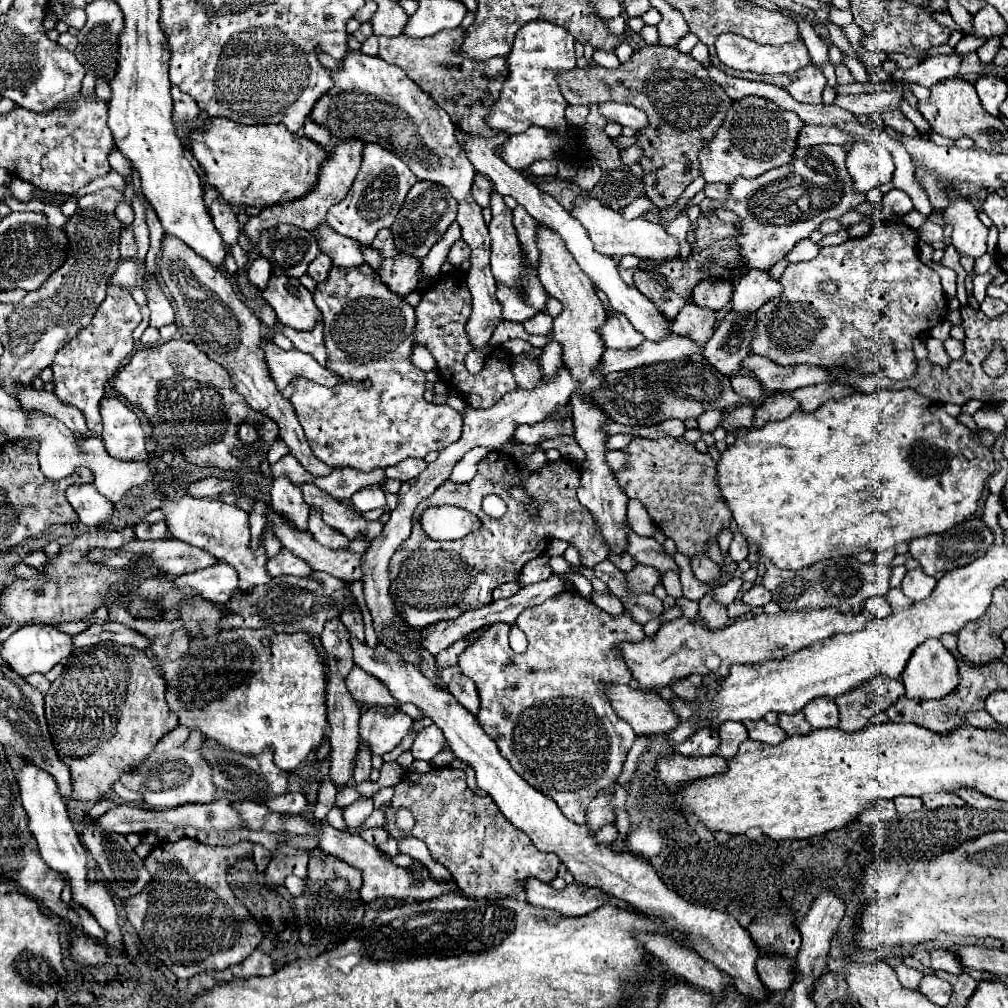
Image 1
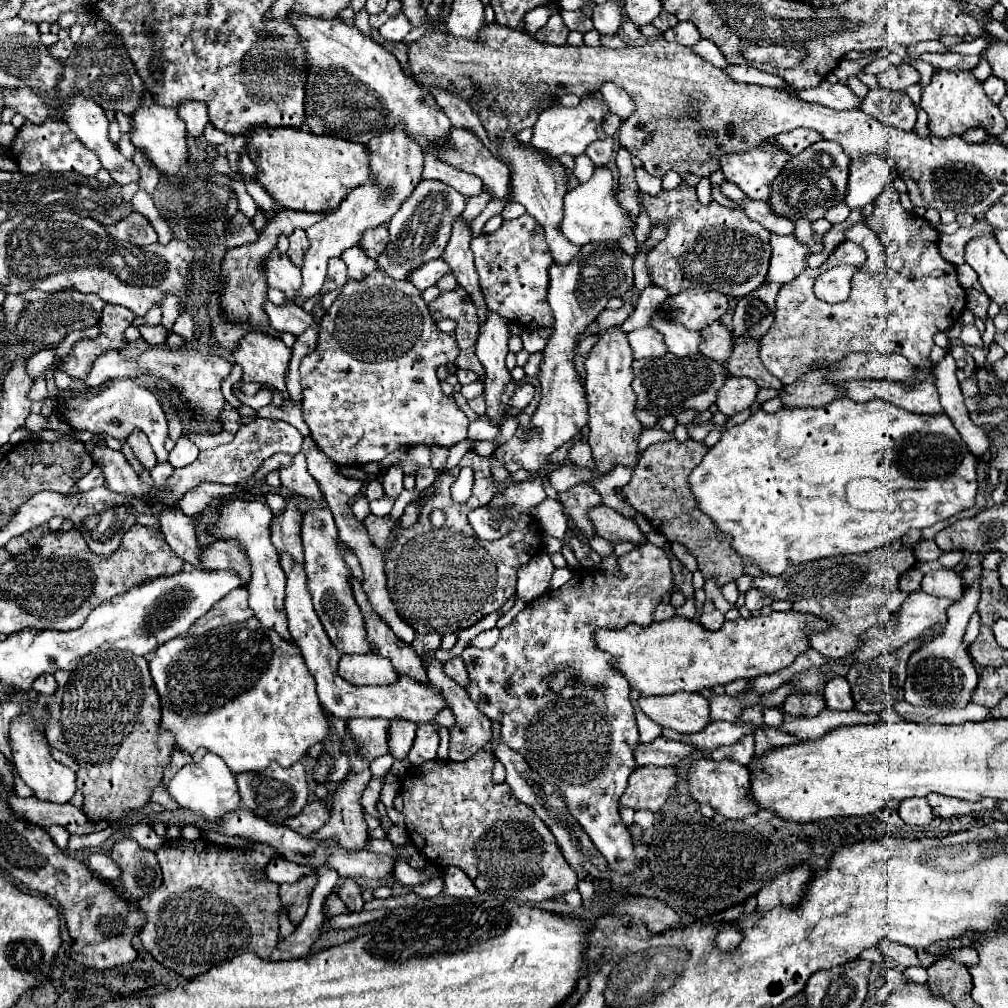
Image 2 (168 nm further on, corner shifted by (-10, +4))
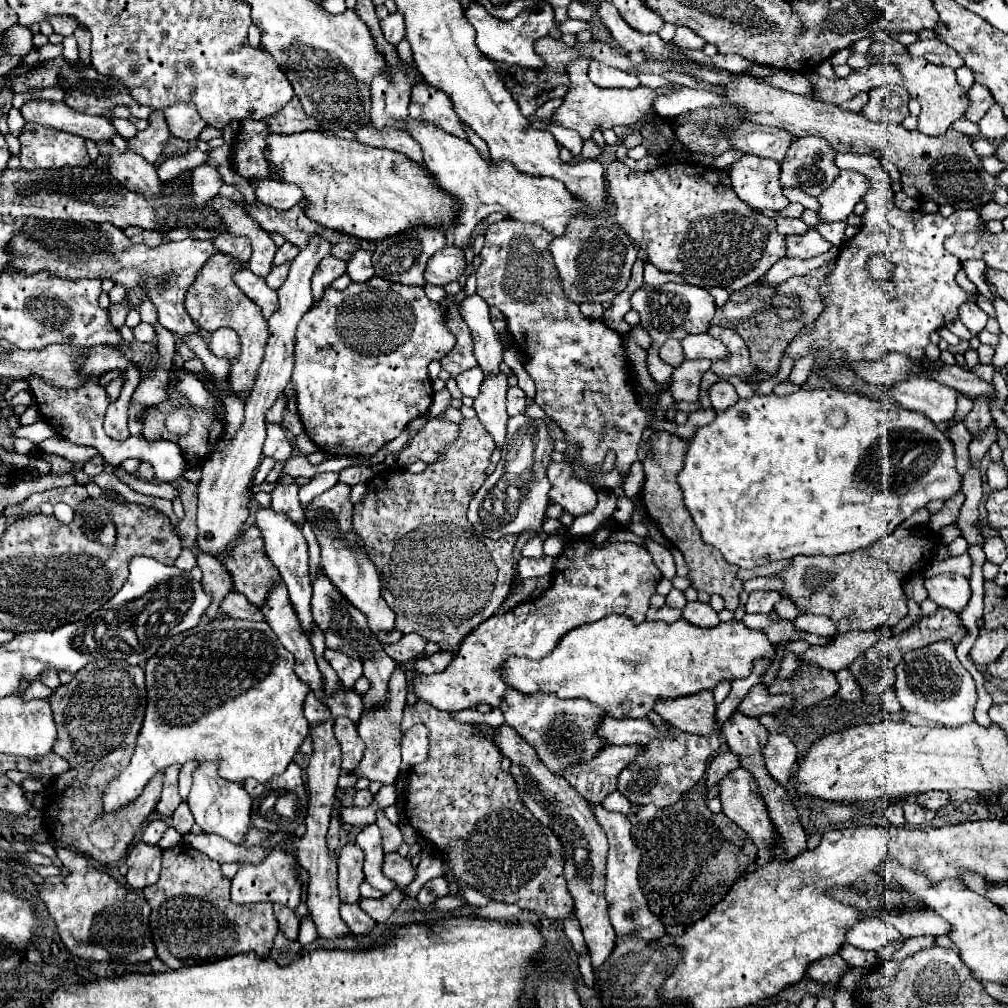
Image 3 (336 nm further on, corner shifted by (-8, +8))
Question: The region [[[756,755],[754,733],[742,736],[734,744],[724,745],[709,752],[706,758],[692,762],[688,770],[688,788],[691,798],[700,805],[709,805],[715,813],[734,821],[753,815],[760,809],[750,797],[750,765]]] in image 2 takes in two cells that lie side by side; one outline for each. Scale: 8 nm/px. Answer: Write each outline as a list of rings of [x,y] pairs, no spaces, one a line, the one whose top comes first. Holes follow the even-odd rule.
[[[754,733],[742,736],[742,739],[737,740],[734,744],[724,745],[715,748],[709,752],[708,756],[716,761],[724,759],[731,759],[735,763],[741,764],[745,767],[750,765],[752,757],[756,755],[754,748]]]
[[[709,756],[692,762],[688,768],[688,788],[691,798],[700,805],[709,805],[715,813],[734,821],[753,815],[760,809],[750,797],[750,773],[748,767],[731,759],[716,761]]]

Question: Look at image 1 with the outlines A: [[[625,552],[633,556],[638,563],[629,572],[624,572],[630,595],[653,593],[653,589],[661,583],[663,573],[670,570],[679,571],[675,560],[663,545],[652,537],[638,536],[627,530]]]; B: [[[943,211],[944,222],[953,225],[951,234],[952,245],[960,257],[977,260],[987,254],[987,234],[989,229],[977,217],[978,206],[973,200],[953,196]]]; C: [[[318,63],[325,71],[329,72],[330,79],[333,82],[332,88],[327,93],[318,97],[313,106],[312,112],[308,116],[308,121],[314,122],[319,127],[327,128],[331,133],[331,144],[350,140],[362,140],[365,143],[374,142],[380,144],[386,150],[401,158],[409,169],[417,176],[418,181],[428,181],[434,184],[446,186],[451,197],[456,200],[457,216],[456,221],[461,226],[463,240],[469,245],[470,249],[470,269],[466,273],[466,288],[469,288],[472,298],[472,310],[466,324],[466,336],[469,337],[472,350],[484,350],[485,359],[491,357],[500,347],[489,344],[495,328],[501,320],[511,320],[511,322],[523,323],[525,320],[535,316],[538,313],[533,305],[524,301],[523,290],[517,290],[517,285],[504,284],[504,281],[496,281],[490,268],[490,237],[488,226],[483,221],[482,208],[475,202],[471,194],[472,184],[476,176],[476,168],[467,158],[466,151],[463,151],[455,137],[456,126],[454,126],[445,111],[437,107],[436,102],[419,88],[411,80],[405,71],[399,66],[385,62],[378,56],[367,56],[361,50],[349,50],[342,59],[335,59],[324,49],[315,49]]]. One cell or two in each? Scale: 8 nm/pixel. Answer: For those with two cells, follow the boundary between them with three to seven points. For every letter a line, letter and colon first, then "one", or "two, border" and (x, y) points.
A: two, border (638, 564), (651, 565), (661, 574)
B: one
C: two, border (496, 281), (494, 295), (500, 305), (502, 319)

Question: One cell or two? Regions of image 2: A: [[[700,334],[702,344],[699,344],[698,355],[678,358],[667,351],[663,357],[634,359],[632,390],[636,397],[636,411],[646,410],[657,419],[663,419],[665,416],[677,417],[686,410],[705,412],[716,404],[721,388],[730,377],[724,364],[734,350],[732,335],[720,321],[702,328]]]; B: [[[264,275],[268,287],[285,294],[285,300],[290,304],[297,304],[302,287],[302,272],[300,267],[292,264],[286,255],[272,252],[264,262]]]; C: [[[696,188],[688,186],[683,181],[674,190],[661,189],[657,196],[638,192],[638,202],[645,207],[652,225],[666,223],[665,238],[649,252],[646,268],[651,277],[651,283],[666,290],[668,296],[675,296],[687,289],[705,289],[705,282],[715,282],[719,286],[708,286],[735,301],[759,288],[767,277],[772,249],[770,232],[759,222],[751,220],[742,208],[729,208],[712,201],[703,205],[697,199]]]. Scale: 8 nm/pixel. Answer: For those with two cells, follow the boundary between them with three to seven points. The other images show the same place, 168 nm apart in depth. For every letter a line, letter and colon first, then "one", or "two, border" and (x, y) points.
A: two, border (699, 353), (718, 360), (723, 365)
B: one
C: one

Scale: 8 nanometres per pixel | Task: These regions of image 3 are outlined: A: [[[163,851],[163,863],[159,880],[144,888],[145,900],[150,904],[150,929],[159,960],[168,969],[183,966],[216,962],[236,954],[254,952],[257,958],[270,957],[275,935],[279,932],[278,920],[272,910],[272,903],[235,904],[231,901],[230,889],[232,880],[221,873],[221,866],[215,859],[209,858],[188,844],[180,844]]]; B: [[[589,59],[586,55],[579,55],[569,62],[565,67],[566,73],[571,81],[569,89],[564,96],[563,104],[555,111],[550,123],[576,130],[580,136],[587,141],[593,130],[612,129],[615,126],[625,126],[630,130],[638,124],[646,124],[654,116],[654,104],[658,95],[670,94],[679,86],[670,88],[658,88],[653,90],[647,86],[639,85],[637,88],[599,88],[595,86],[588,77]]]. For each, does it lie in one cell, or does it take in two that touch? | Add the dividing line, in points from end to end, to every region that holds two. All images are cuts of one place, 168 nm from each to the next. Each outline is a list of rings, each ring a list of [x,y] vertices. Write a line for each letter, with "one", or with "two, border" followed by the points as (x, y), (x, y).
A: one
B: one

